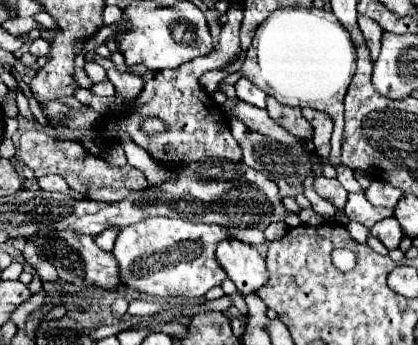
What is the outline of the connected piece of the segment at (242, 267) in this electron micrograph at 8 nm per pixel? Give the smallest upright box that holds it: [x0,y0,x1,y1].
[216,239,270,295]

